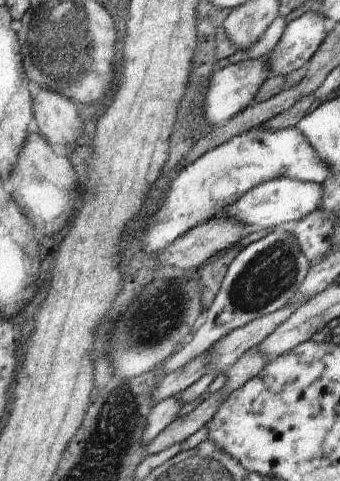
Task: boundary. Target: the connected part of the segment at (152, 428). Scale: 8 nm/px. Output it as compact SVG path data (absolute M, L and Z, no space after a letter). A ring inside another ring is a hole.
M181 394L178 396L174 396L173 398L167 398L153 407L153 412L149 414L149 418L147 418L147 424L145 424L145 432L143 432L143 446L147 446L147 444L152 443L163 430L167 430L177 418L181 417L181 410L183 410L183 405L187 404L182 403Z

